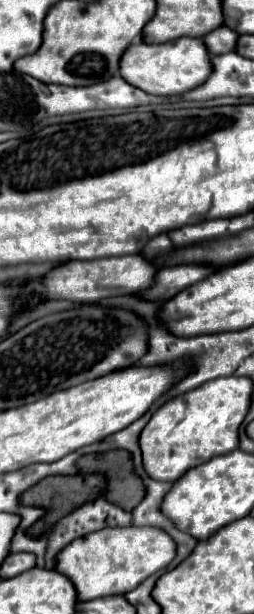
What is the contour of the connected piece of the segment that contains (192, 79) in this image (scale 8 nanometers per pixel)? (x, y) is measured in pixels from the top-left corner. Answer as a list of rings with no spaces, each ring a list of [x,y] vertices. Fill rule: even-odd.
[[[182,37],[182,39],[160,43],[160,45],[134,43],[126,49],[126,55],[122,57],[122,63],[120,63],[120,75],[134,87],[140,87],[142,91],[152,93],[152,95],[186,93],[206,83],[212,71],[214,67],[210,63],[210,53],[208,53],[206,43],[194,37]]]

